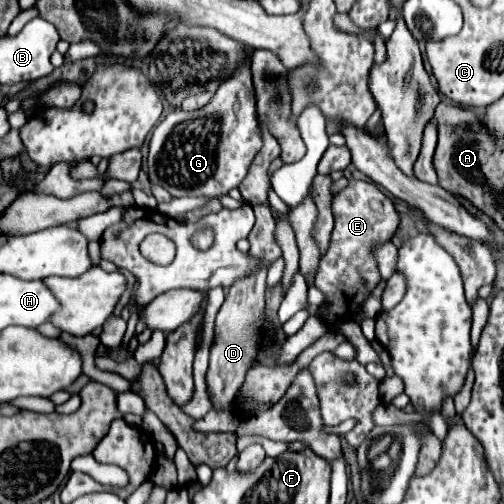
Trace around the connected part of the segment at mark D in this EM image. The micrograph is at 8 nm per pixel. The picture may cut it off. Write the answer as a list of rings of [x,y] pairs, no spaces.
[[[262,267],[249,276],[237,280],[230,287],[226,301],[218,311],[216,335],[210,349],[210,367],[206,373],[206,385],[208,385],[206,391],[210,397],[212,409],[218,409],[218,411],[232,409],[234,397],[244,383],[246,371],[254,365],[256,341],[258,341],[262,319],[265,318],[267,269],[267,267]]]

